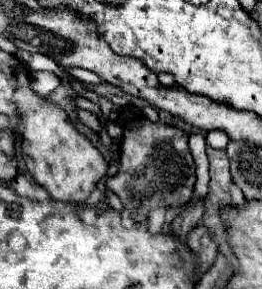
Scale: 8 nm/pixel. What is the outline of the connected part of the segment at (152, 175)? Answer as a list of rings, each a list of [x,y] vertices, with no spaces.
[[[143,119],[141,125],[137,125],[137,121],[125,129],[123,133],[123,165],[119,167],[117,175],[111,177],[107,181],[107,187],[113,189],[121,201],[123,201],[123,207],[133,215],[133,217],[141,217],[141,219],[147,219],[147,213],[151,209],[157,209],[161,205],[167,205],[167,207],[183,207],[191,195],[193,195],[193,185],[195,185],[195,161],[193,161],[193,155],[189,151],[189,145],[187,145],[187,133],[175,125],[169,125],[169,123],[163,123],[163,121],[149,121],[149,119]]]

